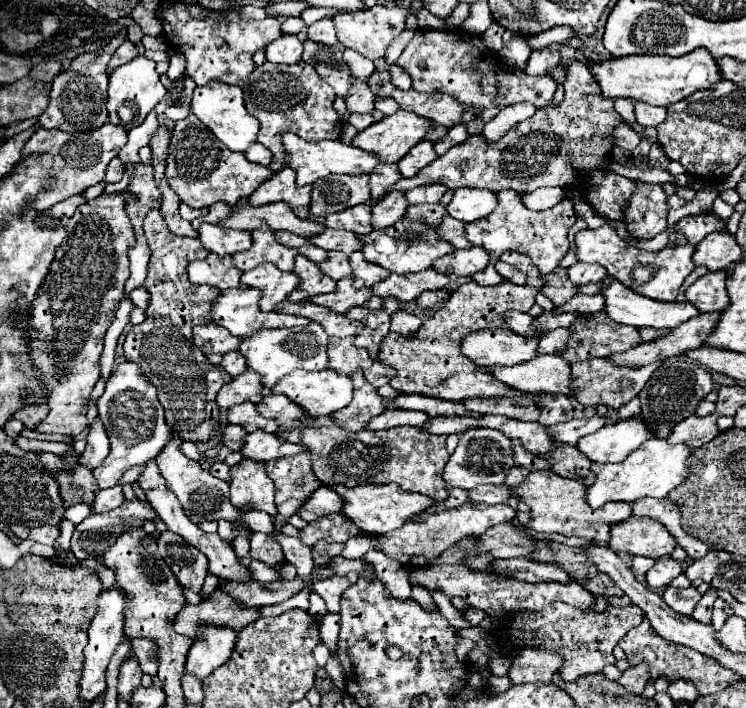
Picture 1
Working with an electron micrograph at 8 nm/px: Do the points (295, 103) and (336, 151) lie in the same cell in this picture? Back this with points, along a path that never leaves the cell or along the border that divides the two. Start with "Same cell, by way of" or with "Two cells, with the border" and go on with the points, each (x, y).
Two cells, with the border (288, 166), (288, 153), (286, 149), (283, 149), (282, 144), (282, 134), (284, 132), (295, 132), (300, 138), (309, 141), (339, 139)

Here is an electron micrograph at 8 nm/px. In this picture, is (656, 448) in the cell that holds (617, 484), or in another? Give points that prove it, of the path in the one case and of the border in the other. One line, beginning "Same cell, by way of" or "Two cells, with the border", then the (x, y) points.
Same cell, by way of (641, 468)

